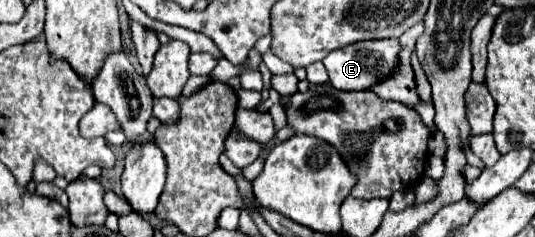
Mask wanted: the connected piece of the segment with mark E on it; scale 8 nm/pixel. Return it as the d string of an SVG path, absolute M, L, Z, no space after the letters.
M396 38L392 40L370 40L370 42L356 42L350 44L346 48L338 48L334 52L330 52L322 62L328 70L330 76L330 84L338 90L364 90L370 84L386 78L394 66L398 64L398 52L400 52L400 44Z

